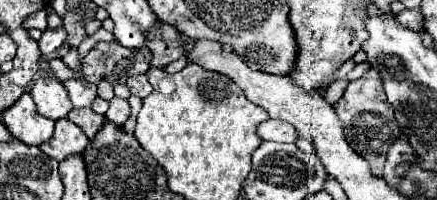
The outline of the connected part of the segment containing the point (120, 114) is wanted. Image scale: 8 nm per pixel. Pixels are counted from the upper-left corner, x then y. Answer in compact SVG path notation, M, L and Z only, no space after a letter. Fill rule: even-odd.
M115 96L109 104L111 104L111 106L109 106L109 110L107 110L105 118L107 118L107 120L111 120L113 124L121 126L121 124L127 120L127 116L129 116L129 104L127 104L127 100L123 100L123 98L117 98L117 96Z

